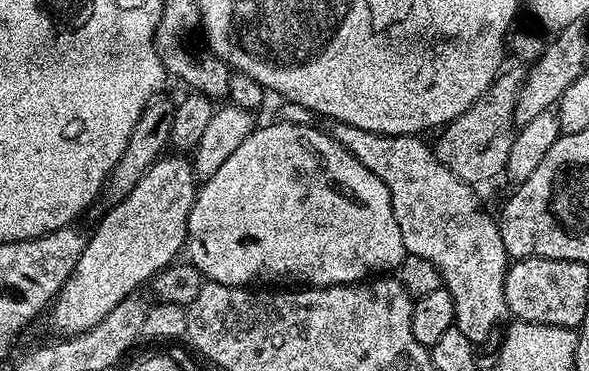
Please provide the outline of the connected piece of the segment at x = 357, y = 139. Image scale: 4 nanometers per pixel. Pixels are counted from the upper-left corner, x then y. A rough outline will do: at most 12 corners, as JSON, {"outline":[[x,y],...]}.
{"outline":[[328,135],[390,189],[477,349],[509,322],[500,224],[415,135]]}

